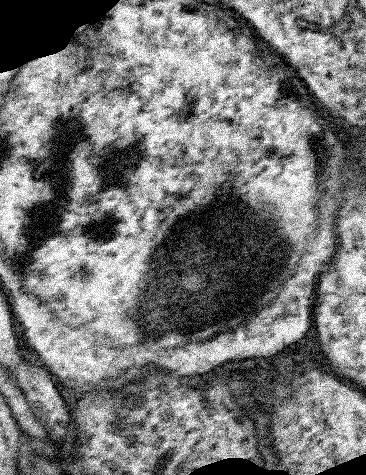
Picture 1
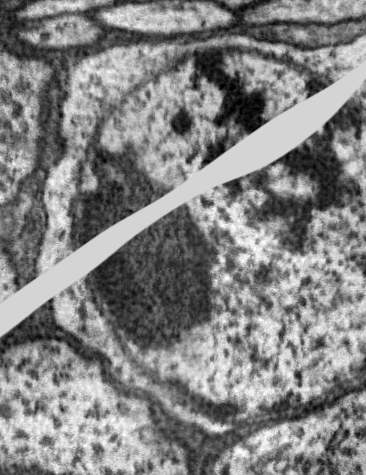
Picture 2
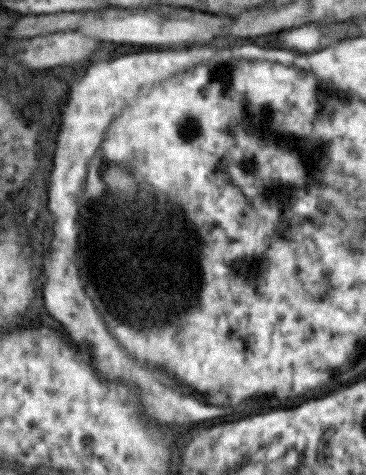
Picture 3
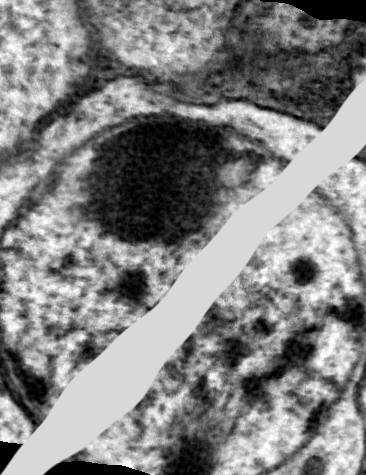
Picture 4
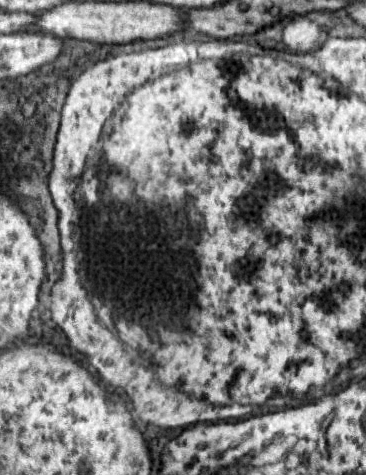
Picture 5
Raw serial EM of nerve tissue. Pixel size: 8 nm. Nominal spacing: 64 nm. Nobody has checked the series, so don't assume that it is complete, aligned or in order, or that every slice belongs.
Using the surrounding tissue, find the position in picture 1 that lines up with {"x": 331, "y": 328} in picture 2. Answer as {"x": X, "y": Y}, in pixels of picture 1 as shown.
{"x": 204, "y": 76}

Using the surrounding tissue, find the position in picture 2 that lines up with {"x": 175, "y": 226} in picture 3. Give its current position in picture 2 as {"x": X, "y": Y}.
{"x": 181, "y": 233}

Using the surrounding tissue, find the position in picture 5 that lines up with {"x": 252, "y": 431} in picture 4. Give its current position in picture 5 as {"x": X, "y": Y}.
{"x": 356, "y": 154}

